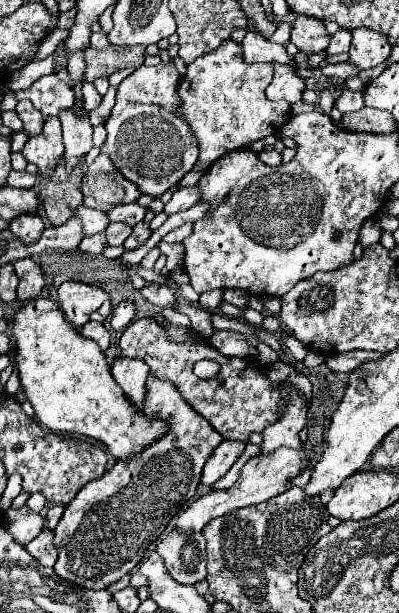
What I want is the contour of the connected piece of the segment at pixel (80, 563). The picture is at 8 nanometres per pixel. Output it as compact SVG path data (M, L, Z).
M150 375L148 379L148 403L144 405L144 415L148 419L162 419L168 427L166 433L140 453L134 453L132 459L128 459L126 463L116 461L116 465L100 479L86 483L72 499L72 503L66 505L66 511L58 527L54 529L54 545L58 549L58 561L54 565L54 571L58 577L74 585L86 589L104 589L106 585L130 573L142 559L140 553L144 553L146 547L162 535L168 521L182 509L182 505L188 503L188 495L192 495L200 483L204 461L224 441L222 435L214 431L204 417L200 417L196 411L192 411L190 405L186 405L186 401L180 397L172 383L156 379L154 375Z

